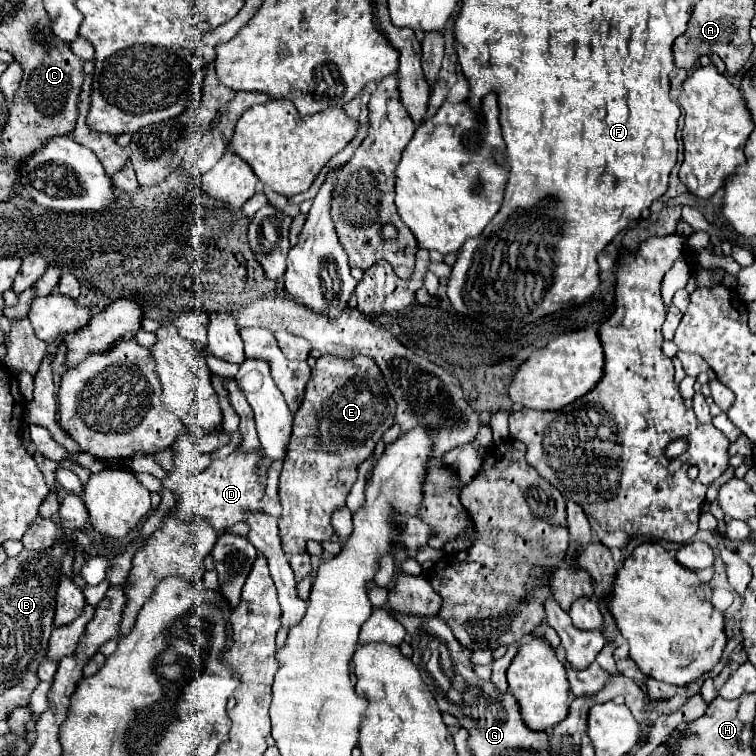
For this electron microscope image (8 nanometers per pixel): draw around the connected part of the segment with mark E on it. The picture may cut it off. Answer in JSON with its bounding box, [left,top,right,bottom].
[279,355,397,555]

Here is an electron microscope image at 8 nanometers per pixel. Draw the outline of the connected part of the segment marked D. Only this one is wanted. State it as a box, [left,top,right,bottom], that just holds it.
[167,451,265,535]

